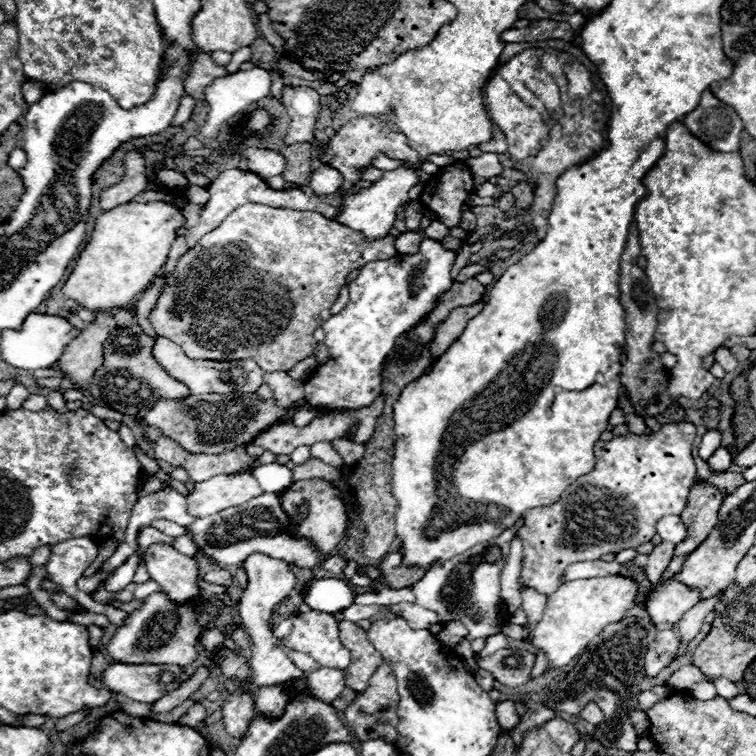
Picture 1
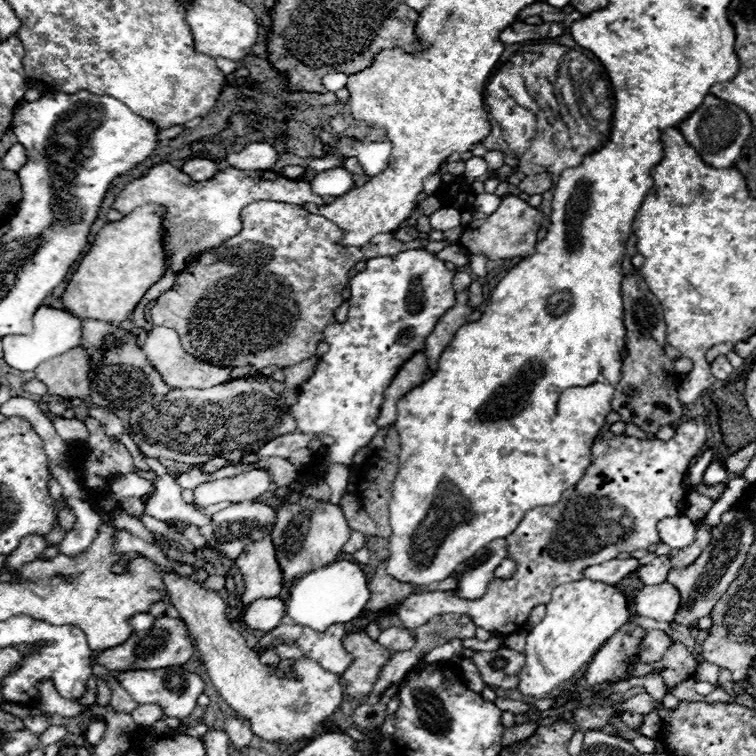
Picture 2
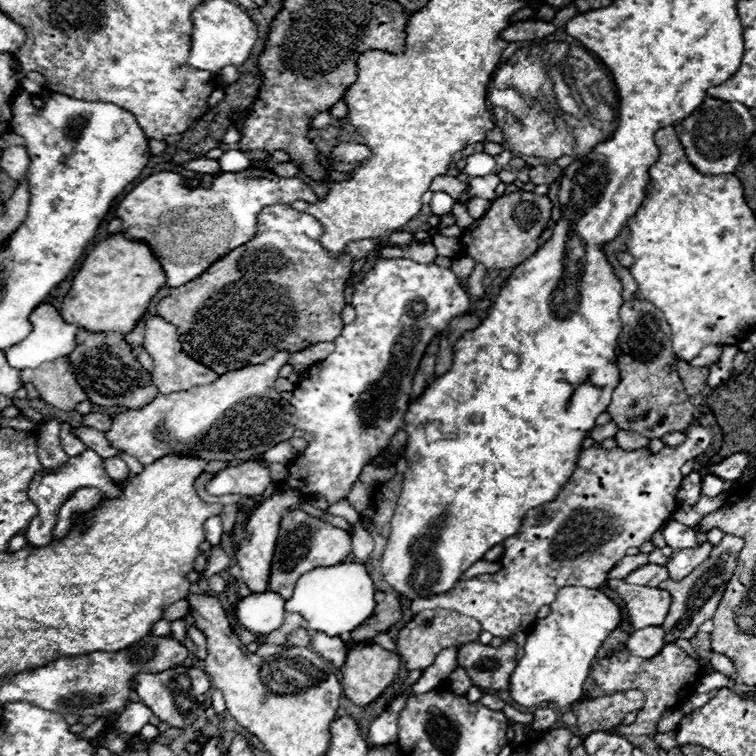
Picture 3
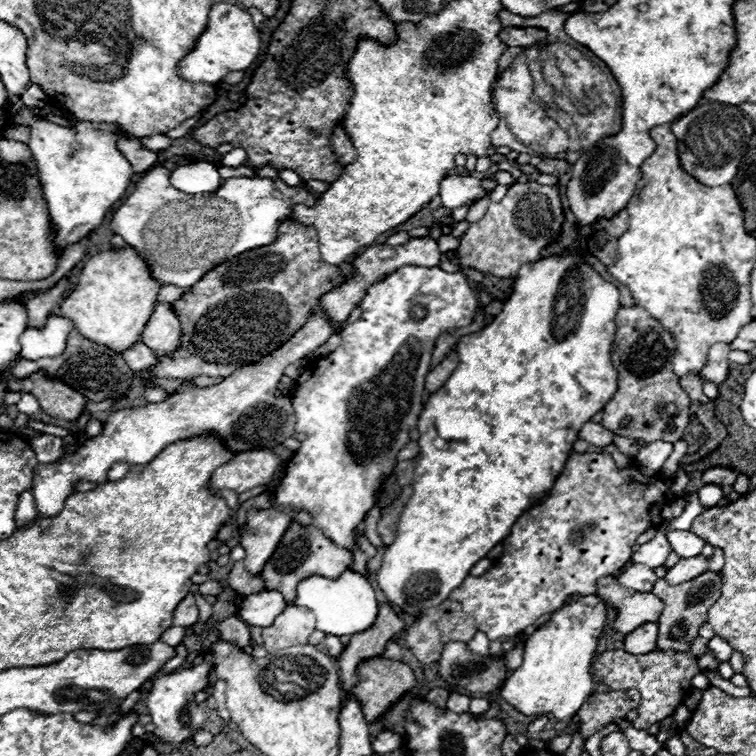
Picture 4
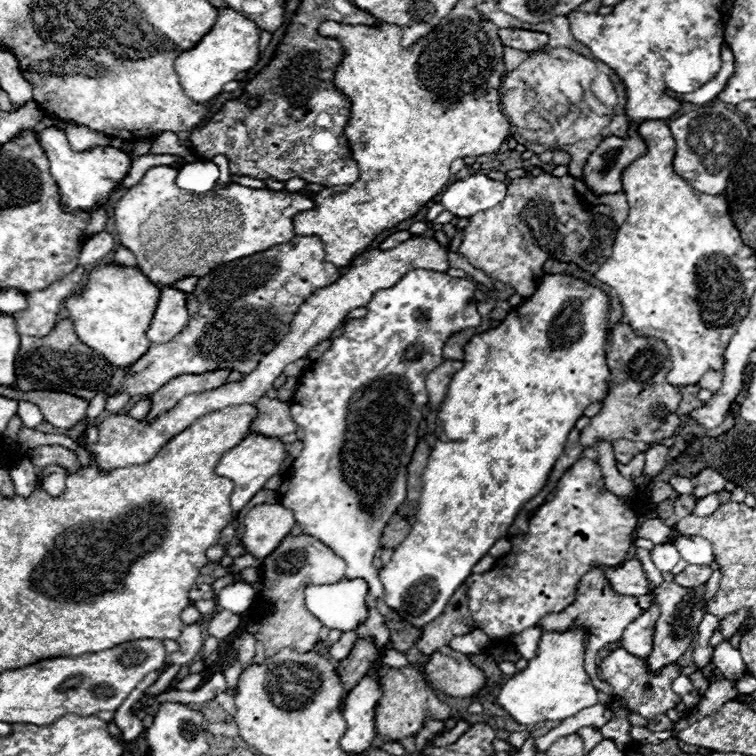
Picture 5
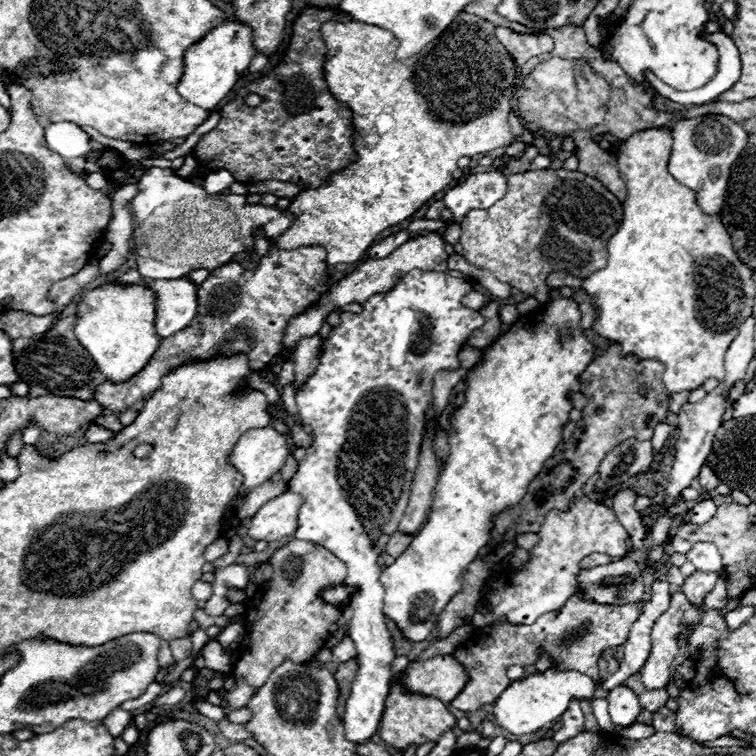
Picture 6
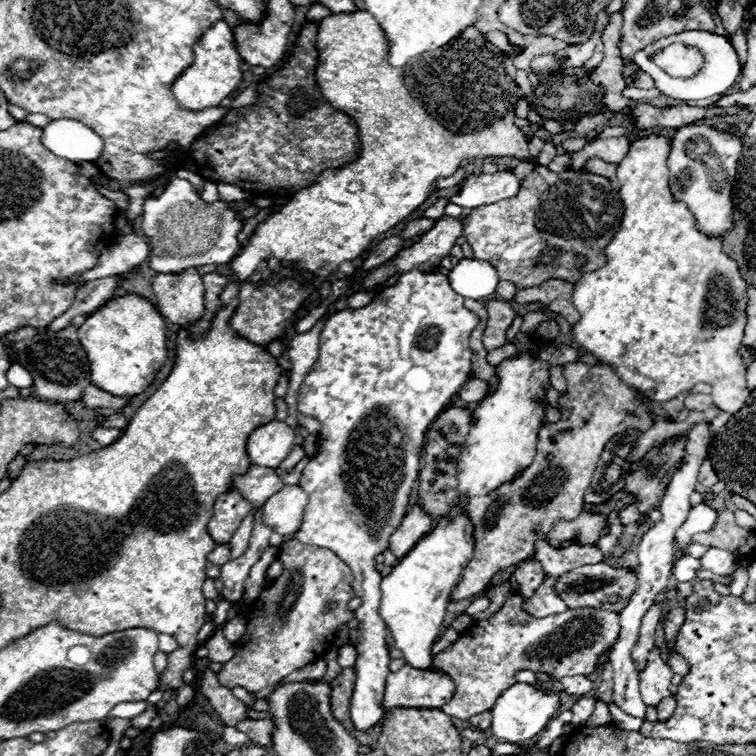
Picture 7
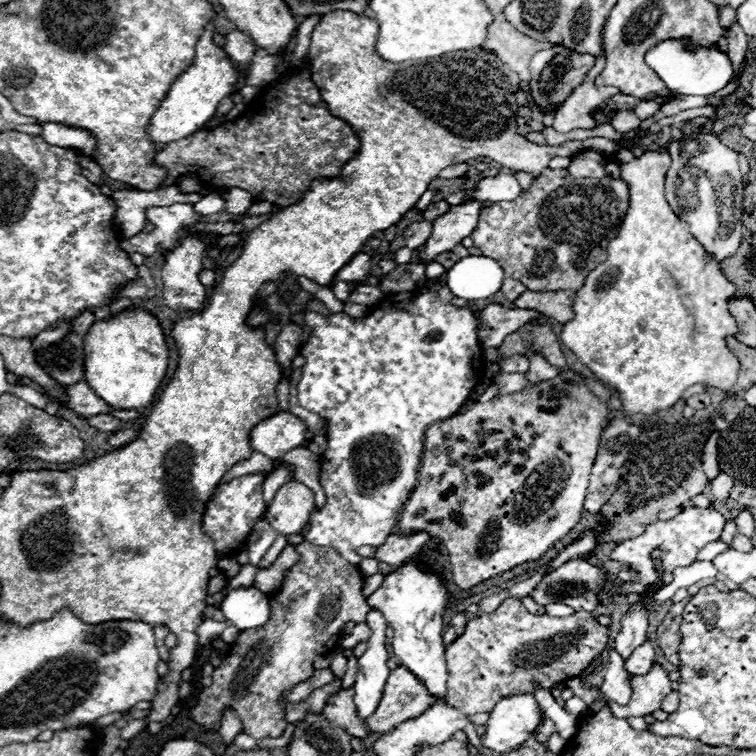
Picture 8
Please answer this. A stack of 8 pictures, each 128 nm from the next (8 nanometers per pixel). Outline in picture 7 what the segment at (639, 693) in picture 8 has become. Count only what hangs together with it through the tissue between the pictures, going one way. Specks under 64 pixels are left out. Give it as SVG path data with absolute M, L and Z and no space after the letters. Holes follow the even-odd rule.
M654 648L652 654L648 656L646 670L640 672L640 692L646 706L656 706L660 704L662 698L672 694L670 678L672 678L670 666L660 658L660 650ZM598 702L596 704L596 708L594 708L594 714L590 716L590 720L586 722L586 724L608 724L608 722L612 722L612 718L610 718L610 708L608 708L608 704L606 702Z

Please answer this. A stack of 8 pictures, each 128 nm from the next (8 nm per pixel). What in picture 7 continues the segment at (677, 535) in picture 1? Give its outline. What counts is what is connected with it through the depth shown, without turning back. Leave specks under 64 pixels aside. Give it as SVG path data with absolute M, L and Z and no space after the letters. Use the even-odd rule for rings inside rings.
M710 548L702 558L702 568L710 570L718 576L732 576L734 570L740 566L740 558L736 558L732 552L722 548Z

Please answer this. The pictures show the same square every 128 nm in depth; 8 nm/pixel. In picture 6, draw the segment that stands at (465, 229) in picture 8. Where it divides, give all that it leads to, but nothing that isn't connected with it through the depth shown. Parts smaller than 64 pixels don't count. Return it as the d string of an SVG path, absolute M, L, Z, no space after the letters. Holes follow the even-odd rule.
M438 232L412 238L412 240L404 242L400 248L396 248L390 256L382 258L382 260L372 260L372 258L368 258L368 260L366 260L364 264L360 264L354 272L350 272L348 276L344 276L344 278L342 278L326 296L322 296L314 306L310 306L308 310L304 310L304 312L298 314L296 318L292 318L292 322L288 324L288 330L286 330L286 334L284 334L284 340L282 340L282 360L290 360L290 354L294 352L296 342L298 342L300 338L304 338L304 336L316 334L316 332L320 330L324 318L326 318L332 310L342 308L344 304L350 304L350 302L360 302L360 304L364 304L372 294L390 290L390 288L392 288L408 270L412 270L412 268L446 272L446 270L448 270L446 260L448 260L446 242L444 242L444 236L438 234Z

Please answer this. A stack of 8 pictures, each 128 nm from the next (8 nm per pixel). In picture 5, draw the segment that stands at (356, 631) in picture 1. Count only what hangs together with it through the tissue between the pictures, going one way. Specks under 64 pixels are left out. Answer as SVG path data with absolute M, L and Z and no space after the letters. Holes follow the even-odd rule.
M414 664L394 670L384 666L382 670L382 690L384 696L380 698L380 706L376 708L376 730L380 736L386 736L390 740L402 740L408 736L416 736L416 732L422 728L426 718L434 720L448 720L452 718L452 710L448 704L440 702L434 694L434 690L422 682L422 674Z

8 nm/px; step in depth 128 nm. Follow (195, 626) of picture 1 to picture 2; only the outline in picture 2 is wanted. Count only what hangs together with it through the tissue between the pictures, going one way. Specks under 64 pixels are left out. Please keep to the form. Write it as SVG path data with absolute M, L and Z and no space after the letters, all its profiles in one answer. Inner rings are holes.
M158 616L152 630L136 632L134 638L128 638L128 642L114 646L106 652L100 652L92 658L92 664L100 664L112 672L126 672L126 670L158 670L168 666L180 666L192 658L192 640L188 636L186 624L182 620L174 620L168 616Z

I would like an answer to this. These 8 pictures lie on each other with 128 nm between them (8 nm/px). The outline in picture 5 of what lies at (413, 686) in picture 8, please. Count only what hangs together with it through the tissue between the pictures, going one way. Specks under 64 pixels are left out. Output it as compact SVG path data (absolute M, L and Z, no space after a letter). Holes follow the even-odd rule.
M442 646L430 656L424 666L424 678L430 686L452 698L472 696L486 682L482 670L478 670L468 656L452 652L450 646Z

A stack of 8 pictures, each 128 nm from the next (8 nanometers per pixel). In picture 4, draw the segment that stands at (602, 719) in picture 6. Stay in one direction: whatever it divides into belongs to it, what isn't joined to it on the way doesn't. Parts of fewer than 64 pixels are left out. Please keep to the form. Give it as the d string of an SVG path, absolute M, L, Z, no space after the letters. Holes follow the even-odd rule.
M584 596L570 600L564 610L558 610L546 624L542 624L524 646L524 662L504 682L500 696L524 716L554 716L568 720L576 714L588 696L592 696L590 664L596 642L606 624L606 606L600 598Z

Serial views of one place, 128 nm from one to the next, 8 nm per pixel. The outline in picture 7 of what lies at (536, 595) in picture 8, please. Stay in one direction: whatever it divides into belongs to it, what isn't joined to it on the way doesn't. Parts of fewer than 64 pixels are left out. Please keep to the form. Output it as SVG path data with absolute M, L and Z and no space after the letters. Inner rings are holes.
M598 562L598 564L584 564L580 568L560 574L556 578L554 592L566 602L568 608L602 608L610 612L620 612L628 604L636 584L638 584L636 574Z

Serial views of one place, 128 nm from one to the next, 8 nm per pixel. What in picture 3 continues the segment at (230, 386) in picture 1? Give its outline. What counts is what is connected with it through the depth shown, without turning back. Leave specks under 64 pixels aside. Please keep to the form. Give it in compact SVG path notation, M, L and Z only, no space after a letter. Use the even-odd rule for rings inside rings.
M148 316L146 318L146 332L144 332L144 350L152 356L154 360L154 384L158 394L172 394L172 392L184 392L190 390L194 386L206 386L212 384L218 374L214 374L212 370L208 370L206 366L200 366L196 360L188 358L180 346L180 338L178 338L178 328L170 322L166 322L160 316Z

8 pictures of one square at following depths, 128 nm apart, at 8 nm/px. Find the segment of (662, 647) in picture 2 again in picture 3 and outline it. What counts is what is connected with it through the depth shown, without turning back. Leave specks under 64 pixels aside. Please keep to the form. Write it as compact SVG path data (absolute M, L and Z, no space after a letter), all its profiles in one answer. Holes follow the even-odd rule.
M648 626L644 630L636 630L630 634L626 642L626 650L640 658L652 658L664 646L664 630L660 626Z

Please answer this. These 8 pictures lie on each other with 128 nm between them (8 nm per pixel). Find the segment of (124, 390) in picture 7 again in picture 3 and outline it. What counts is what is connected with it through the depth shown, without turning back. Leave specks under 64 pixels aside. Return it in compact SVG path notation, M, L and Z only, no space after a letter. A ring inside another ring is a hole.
M112 234L82 262L72 288L62 302L60 316L88 332L120 332L126 336L146 316L150 300L162 286L164 270L160 270L160 264L148 246L144 246L144 242L128 240L124 234Z

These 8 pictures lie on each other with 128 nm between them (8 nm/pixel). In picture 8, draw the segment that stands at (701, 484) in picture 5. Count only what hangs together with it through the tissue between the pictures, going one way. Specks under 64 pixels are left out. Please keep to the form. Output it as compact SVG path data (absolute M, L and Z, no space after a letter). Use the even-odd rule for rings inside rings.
M714 430L712 436L708 438L704 446L704 456L702 456L702 468L708 474L708 478L716 478L720 474L720 464L718 464L718 441L720 432Z

